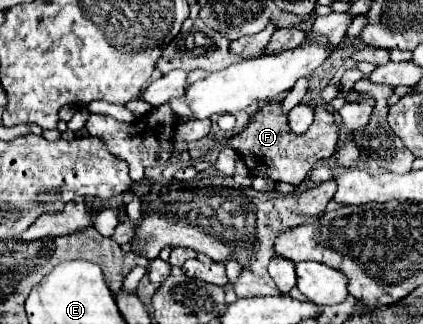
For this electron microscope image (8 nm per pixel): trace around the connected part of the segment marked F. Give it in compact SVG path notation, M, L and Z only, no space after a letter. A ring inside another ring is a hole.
M267 103L263 109L251 115L249 125L241 133L221 141L221 147L235 149L237 155L243 157L253 177L261 173L273 181L285 181L291 185L299 185L305 181L307 173L313 169L317 161L329 159L333 155L337 137L339 137L339 125L335 123L333 113L329 113L323 105L317 107L311 129L307 129L303 135L295 135L291 127L287 125L287 117L283 113L281 103Z

